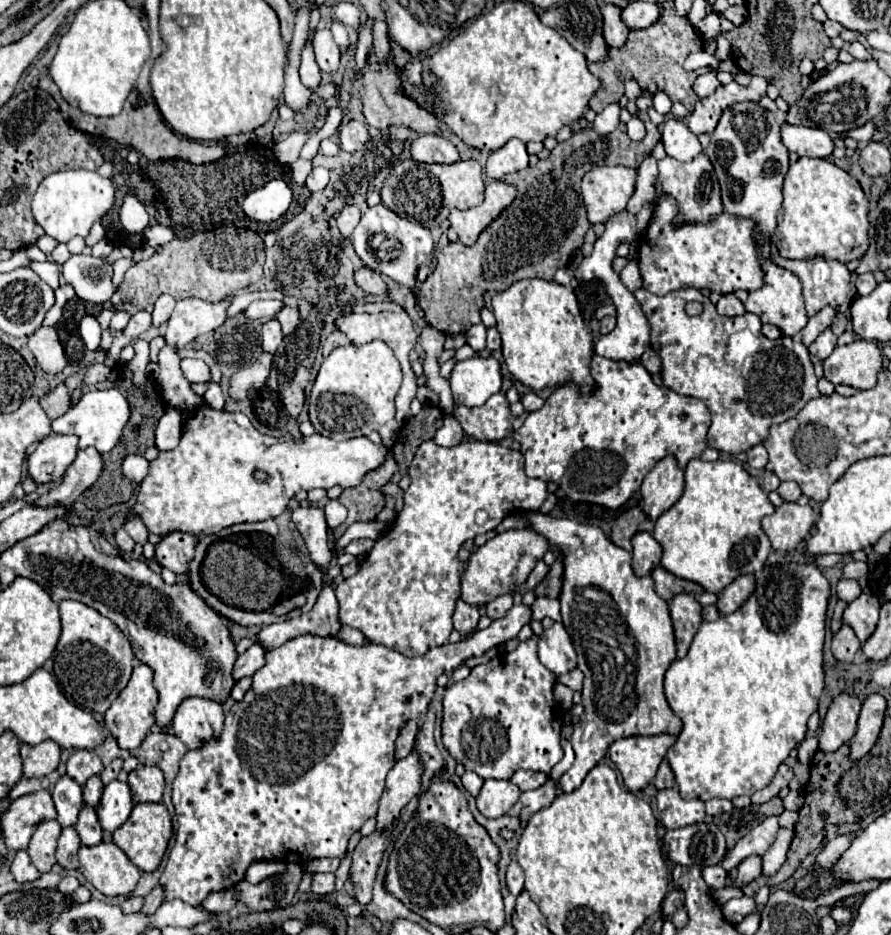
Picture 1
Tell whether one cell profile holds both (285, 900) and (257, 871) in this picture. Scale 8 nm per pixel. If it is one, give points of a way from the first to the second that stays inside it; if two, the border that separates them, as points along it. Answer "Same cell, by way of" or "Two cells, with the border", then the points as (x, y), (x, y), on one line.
Two cells, with the border (244, 879), (251, 884), (258, 884), (273, 874), (283, 873), (286, 870), (286, 863)

